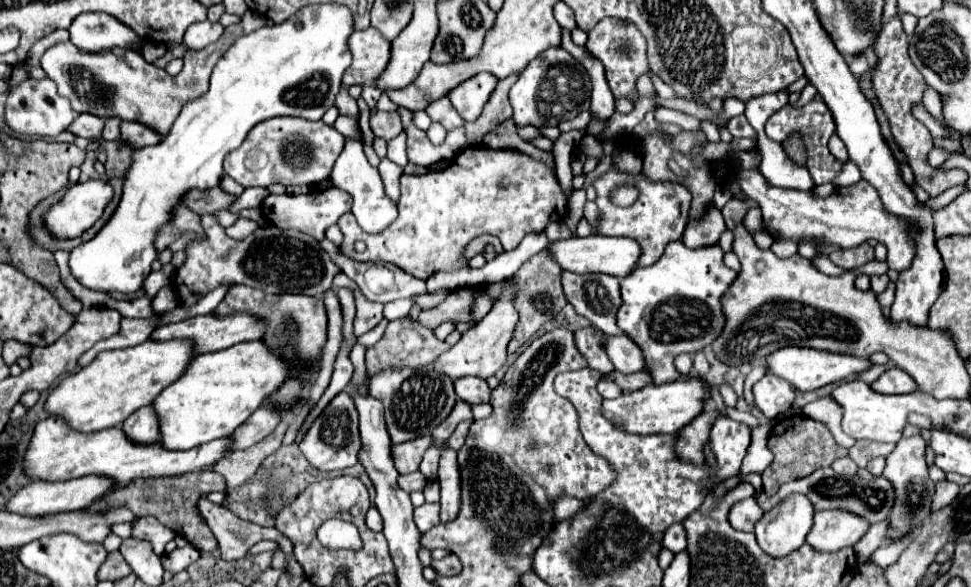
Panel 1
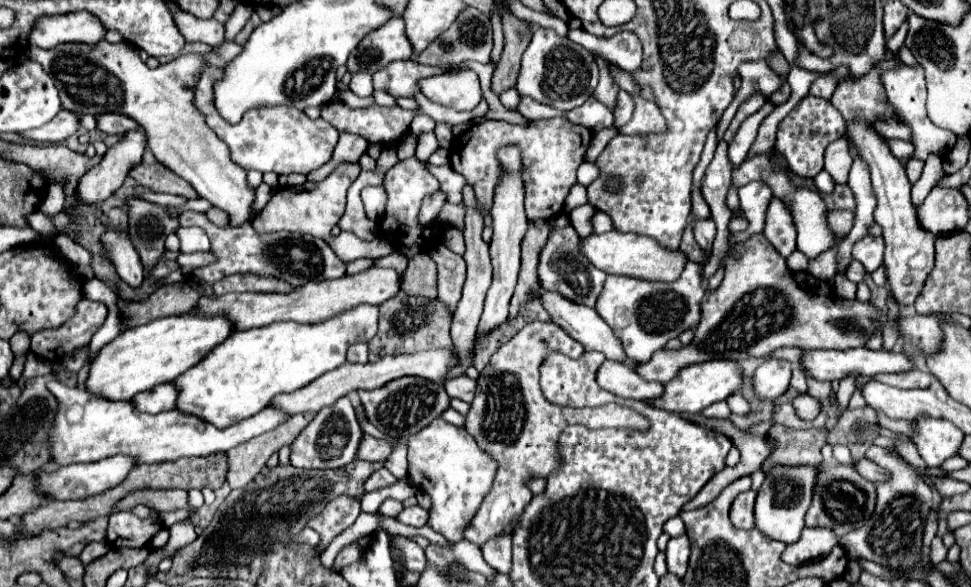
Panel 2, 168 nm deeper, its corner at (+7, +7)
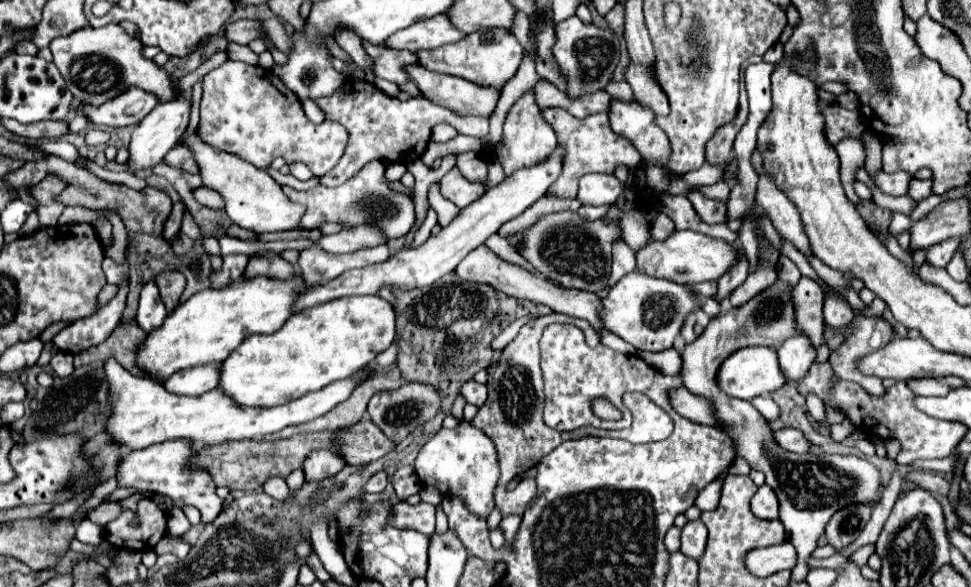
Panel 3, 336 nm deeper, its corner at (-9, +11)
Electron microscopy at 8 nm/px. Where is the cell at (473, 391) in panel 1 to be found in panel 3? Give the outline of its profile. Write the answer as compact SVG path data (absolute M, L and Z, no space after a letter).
M468 380L464 384L464 388L460 388L460 394L470 402L470 404L476 404L476 406L482 406L486 402L486 386L480 384L480 382L474 382L474 380Z

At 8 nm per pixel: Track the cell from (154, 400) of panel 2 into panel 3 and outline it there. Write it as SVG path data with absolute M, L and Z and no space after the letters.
M218 366L190 368L184 372L176 372L164 382L164 388L178 396L202 396L204 392L218 386Z

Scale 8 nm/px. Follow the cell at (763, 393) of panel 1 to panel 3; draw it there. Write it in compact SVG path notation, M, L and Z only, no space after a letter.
M792 336L778 348L778 364L788 382L802 380L816 358L816 350L808 336Z

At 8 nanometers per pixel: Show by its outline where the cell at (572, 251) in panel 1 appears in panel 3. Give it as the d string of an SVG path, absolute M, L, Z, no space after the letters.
M676 230L666 240L652 240L636 252L636 266L644 270L644 274L652 278L666 278L672 282L688 284L688 282L704 282L718 280L738 258L738 246L728 244L724 240L708 238L704 234L692 230Z

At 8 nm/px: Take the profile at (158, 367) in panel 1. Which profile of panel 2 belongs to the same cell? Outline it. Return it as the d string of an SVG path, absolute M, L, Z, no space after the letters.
M190 312L156 318L144 326L126 330L106 344L92 362L86 382L88 390L108 400L132 400L138 392L176 380L176 376L198 364L232 332L234 324L226 316L200 316Z

